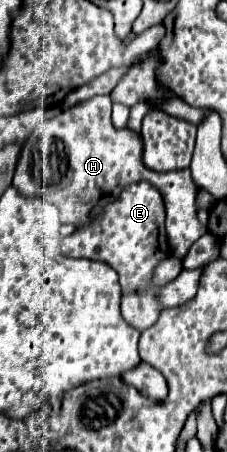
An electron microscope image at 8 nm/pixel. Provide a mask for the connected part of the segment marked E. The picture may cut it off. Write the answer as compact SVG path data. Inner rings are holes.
M145 181L133 183L125 187L117 203L109 205L97 223L81 227L73 235L65 237L61 251L71 257L109 263L117 271L121 289L125 293L141 293L145 289L153 289L153 271L163 259L169 259L173 255L163 229L163 221L165 209L161 205L159 191Z

